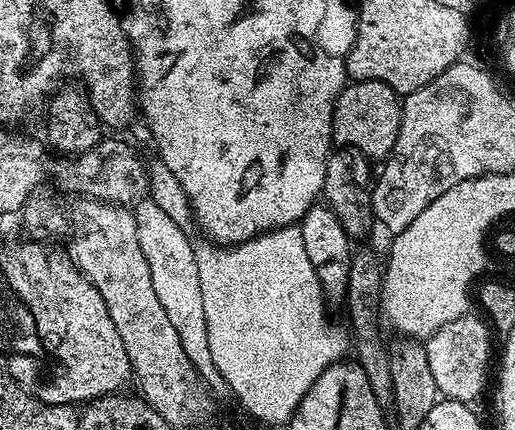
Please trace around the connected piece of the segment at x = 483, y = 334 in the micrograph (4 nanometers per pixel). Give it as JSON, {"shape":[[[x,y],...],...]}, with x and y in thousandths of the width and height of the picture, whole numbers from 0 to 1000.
{"shape":[[[891,737],[860,765],[852,765],[823,791],[829,842],[845,877],[850,912],[866,928],[917,940],[942,909],[942,879],[950,872],[950,774],[953,760],[940,740]]]}

